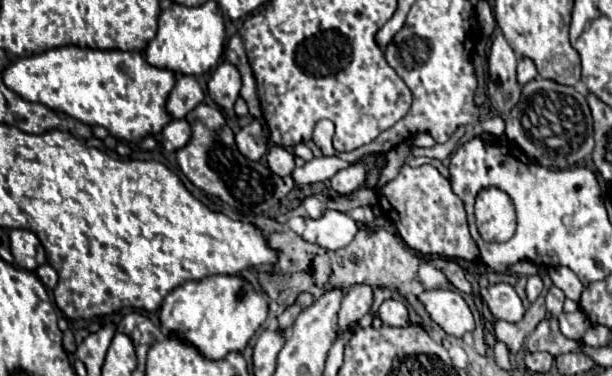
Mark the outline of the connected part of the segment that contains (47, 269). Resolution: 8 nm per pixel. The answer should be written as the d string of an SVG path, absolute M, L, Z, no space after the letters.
M43 264L41 268L37 268L35 274L39 276L39 280L41 280L47 288L55 288L55 284L57 284L57 272L55 272L49 264Z

